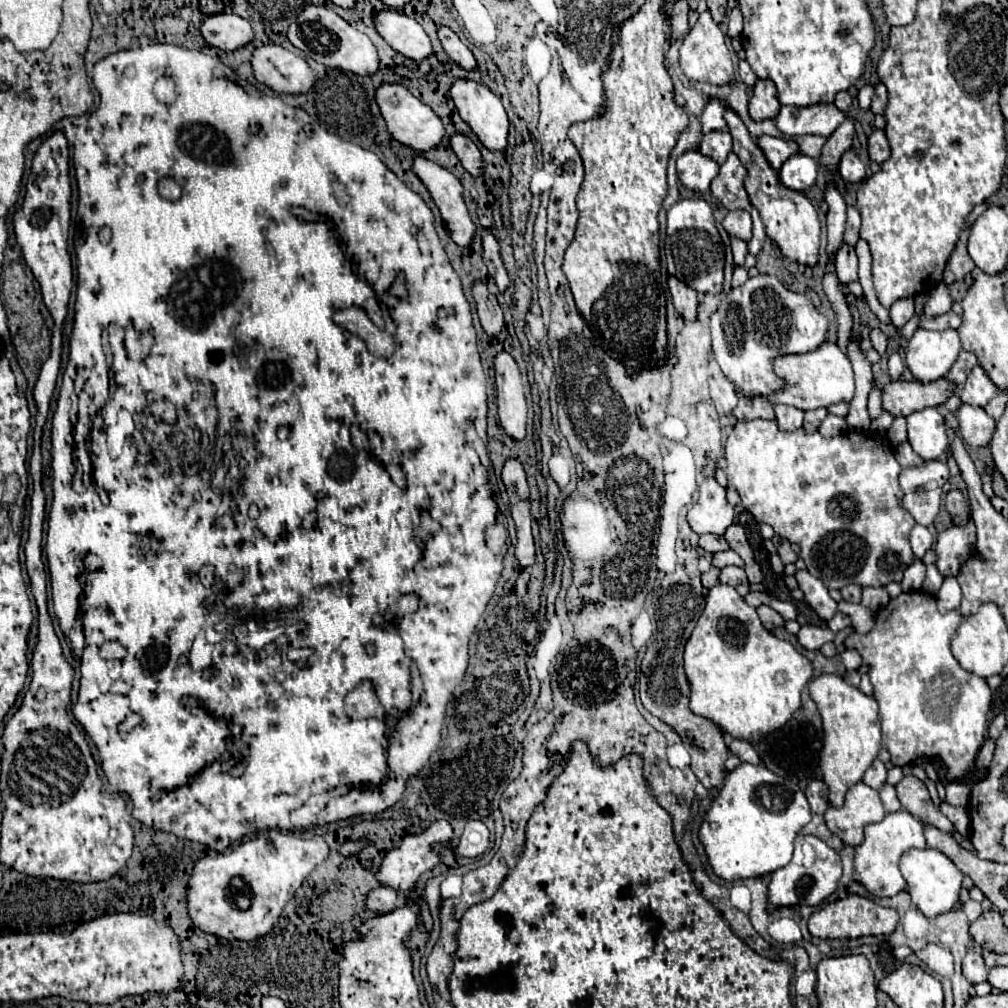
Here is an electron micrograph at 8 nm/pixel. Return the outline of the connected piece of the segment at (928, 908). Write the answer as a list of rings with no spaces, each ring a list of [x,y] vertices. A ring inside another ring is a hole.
[[[906,850],[900,858],[900,872],[908,884],[908,894],[912,896],[912,902],[926,918],[946,914],[954,908],[960,896],[964,874],[940,850]]]

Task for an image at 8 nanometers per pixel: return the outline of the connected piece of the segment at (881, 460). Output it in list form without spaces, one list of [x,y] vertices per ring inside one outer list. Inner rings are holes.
[[[750,420],[750,422],[738,422],[734,426],[734,430],[728,436],[728,444],[726,444],[726,476],[728,476],[728,486],[736,488],[740,498],[742,498],[742,506],[758,520],[758,522],[766,522],[774,528],[774,532],[778,536],[786,536],[792,544],[800,546],[800,556],[806,562],[806,570],[816,576],[818,580],[822,580],[822,584],[826,584],[826,588],[836,588],[840,590],[846,584],[858,584],[858,586],[886,586],[888,582],[900,582],[904,570],[916,560],[910,542],[908,542],[908,532],[912,530],[912,526],[916,524],[914,518],[902,508],[900,500],[902,500],[902,490],[898,486],[898,474],[902,470],[902,466],[898,464],[898,460],[892,454],[892,448],[886,444],[886,448],[882,444],[878,444],[874,438],[866,436],[866,434],[856,434],[856,432],[848,432],[842,436],[832,436],[832,438],[824,438],[820,436],[820,432],[808,432],[804,428],[794,430],[794,432],[782,432],[778,428],[778,424],[774,424],[774,420]]]

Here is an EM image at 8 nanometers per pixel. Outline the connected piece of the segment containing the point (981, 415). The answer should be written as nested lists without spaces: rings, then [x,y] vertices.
[[[960,404],[954,414],[958,418],[960,434],[966,444],[970,444],[970,446],[988,446],[990,444],[996,422],[984,412],[984,408]]]

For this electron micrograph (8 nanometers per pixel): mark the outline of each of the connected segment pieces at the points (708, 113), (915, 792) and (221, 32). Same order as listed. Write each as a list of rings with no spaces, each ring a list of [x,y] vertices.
[[[716,98],[708,100],[708,104],[706,104],[706,108],[704,108],[702,116],[700,116],[702,134],[710,134],[710,132],[716,132],[716,130],[718,132],[726,132],[728,130],[726,122],[722,118],[724,110],[726,110],[726,106],[720,100],[716,100]]]
[[[906,774],[898,784],[896,784],[896,794],[904,810],[910,814],[918,816],[922,822],[932,824],[944,832],[952,832],[952,822],[932,804],[928,788],[922,780],[918,780],[912,774]]]
[[[214,14],[204,18],[200,34],[214,48],[238,50],[252,40],[252,26],[248,20],[234,14]]]

